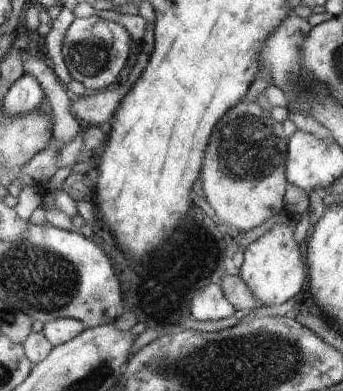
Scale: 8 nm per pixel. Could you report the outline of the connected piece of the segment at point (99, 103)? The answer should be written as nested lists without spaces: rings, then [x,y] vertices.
[[[147,21],[144,36],[141,42],[142,54],[136,60],[134,70],[129,73],[128,80],[118,86],[116,90],[103,90],[97,93],[88,93],[82,97],[72,97],[68,106],[70,114],[84,125],[107,127],[112,122],[114,115],[117,115],[118,108],[122,106],[122,100],[129,95],[130,88],[140,78],[140,72],[146,68],[150,52],[154,50],[153,22]]]

